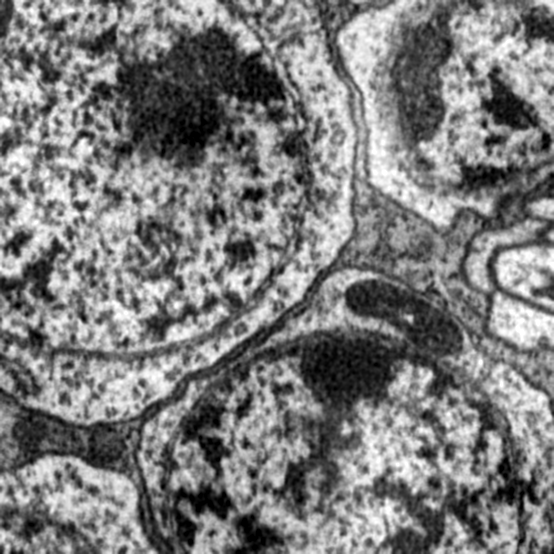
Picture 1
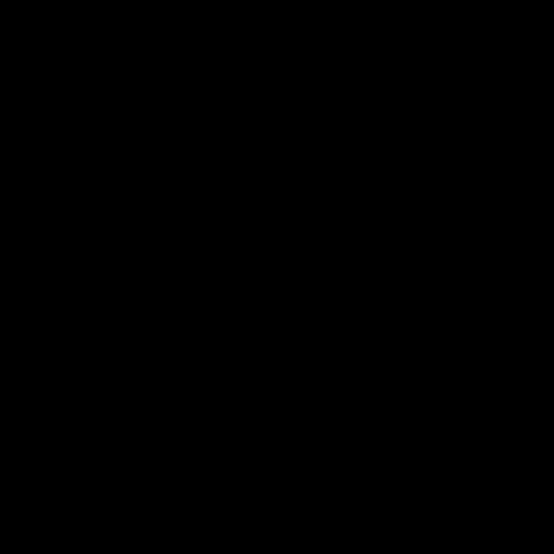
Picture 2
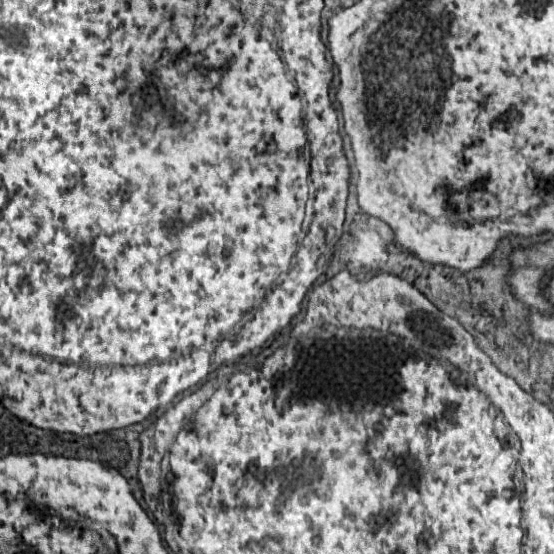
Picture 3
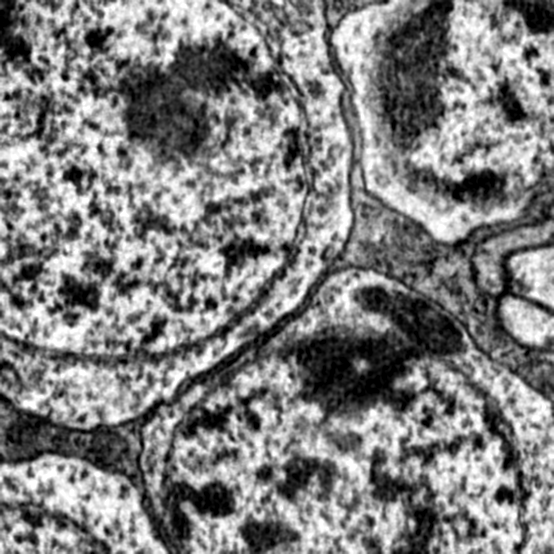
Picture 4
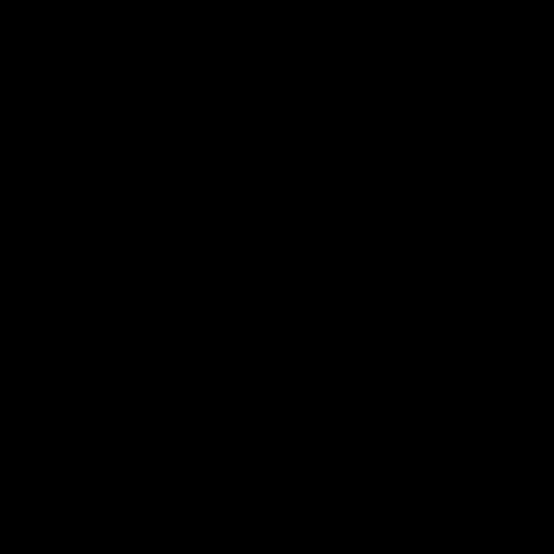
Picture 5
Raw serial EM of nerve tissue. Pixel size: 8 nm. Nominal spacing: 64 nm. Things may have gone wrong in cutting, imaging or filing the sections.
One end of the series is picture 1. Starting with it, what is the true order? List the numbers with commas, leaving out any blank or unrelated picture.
1, 4, 3

